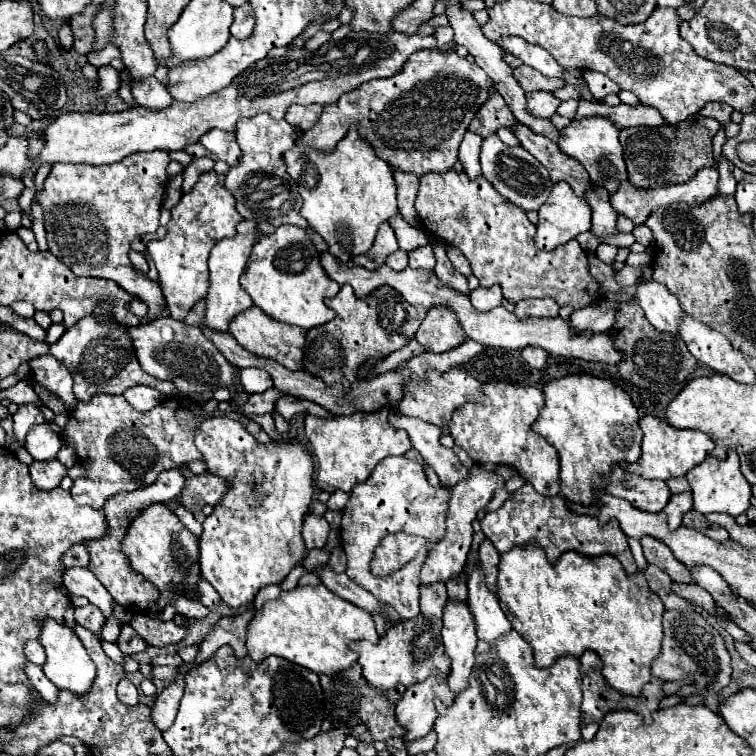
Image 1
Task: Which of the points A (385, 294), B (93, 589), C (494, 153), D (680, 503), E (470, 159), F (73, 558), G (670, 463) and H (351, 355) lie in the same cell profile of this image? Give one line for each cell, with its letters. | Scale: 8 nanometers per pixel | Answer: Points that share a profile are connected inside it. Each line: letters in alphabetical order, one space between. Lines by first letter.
A H
B
C
D
E
F
G

